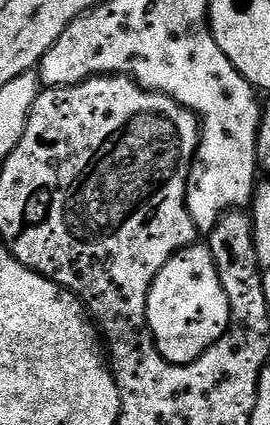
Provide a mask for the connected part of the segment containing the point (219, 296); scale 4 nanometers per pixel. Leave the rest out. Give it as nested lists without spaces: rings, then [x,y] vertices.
[[[194,244],[188,248],[183,248],[177,255],[171,256],[169,262],[161,268],[157,278],[150,286],[146,300],[146,318],[147,327],[154,338],[158,352],[170,364],[191,364],[209,346],[217,343],[224,336],[231,322],[231,307],[208,245]]]

